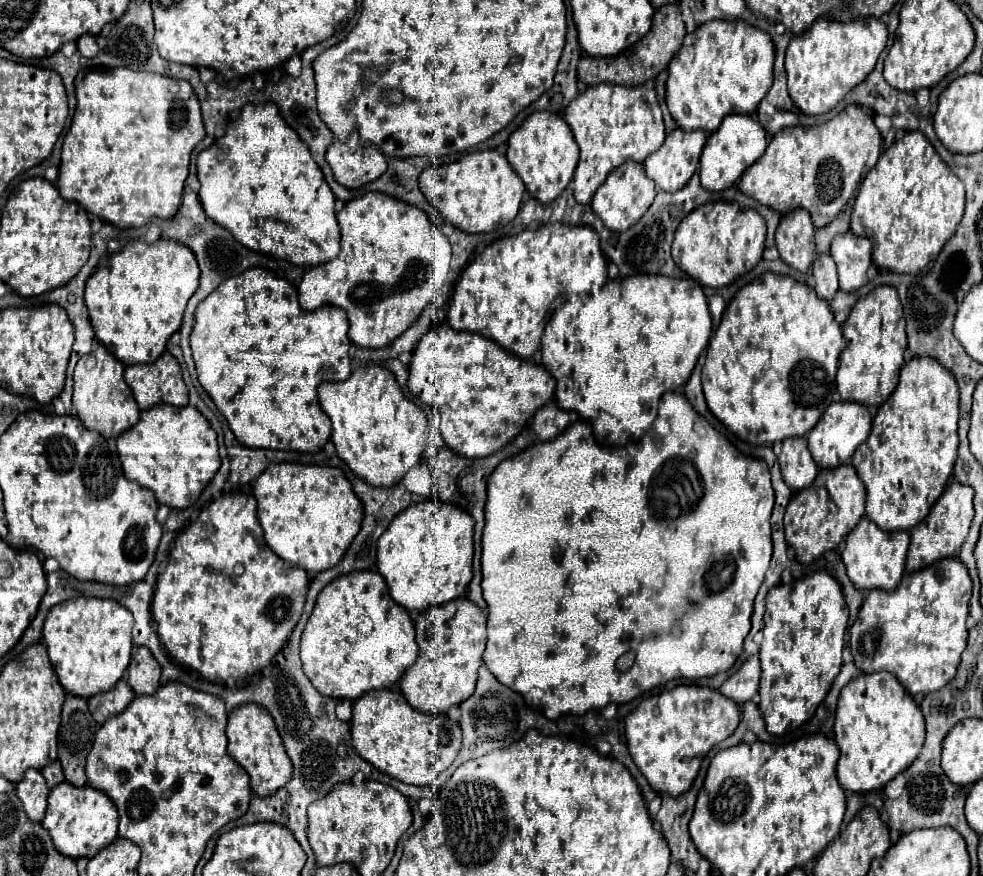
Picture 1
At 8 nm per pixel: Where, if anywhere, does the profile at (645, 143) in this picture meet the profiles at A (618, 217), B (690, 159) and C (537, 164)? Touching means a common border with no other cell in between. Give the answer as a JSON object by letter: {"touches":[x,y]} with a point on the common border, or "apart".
{"A":{"touches":[610,172]},"B":{"touches":[657,149]},"C":{"touches":[576,146]}}

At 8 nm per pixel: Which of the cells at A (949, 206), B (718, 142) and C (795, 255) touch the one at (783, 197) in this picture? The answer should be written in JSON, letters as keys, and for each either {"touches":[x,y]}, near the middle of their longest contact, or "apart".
{"A":{"touches":[865,177]},"B":{"touches":[755,161]},"C":{"touches":[805,210]}}

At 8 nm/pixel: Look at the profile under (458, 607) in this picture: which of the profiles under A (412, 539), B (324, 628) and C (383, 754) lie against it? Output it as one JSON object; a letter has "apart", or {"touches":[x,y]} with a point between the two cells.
{"A":{"touches":[439,604]},"B":{"touches":[418,650]},"C":{"touches":[416,708]}}

